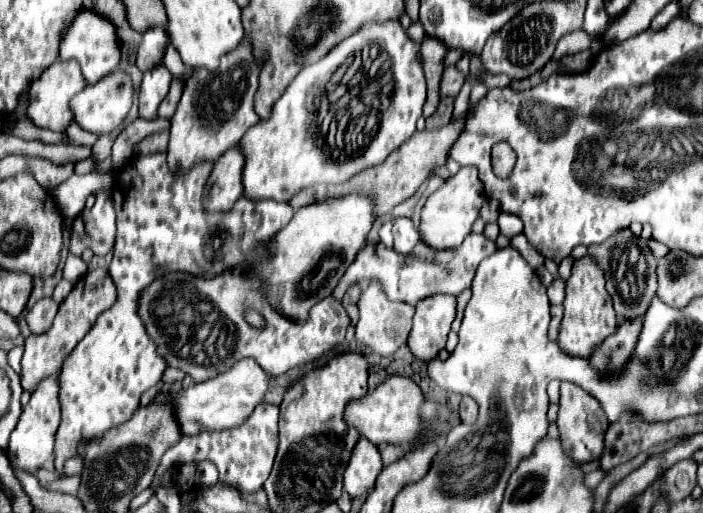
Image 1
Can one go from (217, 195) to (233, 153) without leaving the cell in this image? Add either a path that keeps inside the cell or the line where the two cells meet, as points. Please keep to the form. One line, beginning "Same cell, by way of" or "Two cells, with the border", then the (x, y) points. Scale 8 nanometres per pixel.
Same cell, by way of (221, 197), (230, 171)

